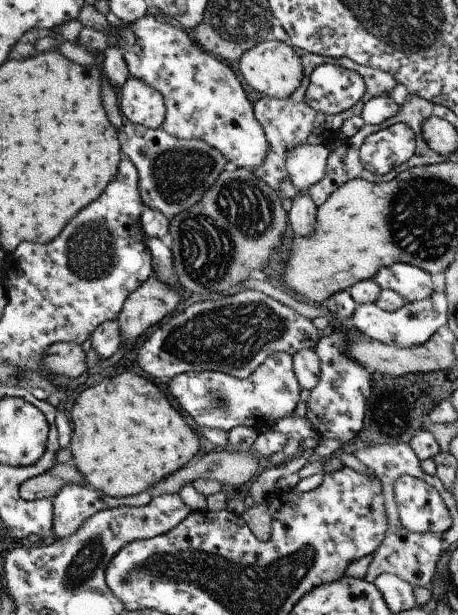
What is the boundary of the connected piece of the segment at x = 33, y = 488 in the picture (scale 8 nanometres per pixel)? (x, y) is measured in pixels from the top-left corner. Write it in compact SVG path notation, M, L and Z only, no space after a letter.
M73 462L54 465L49 472L42 473L41 476L31 477L19 487L19 496L24 500L42 500L47 497L55 497L63 487L69 485L81 485L88 487L85 483L83 473Z

